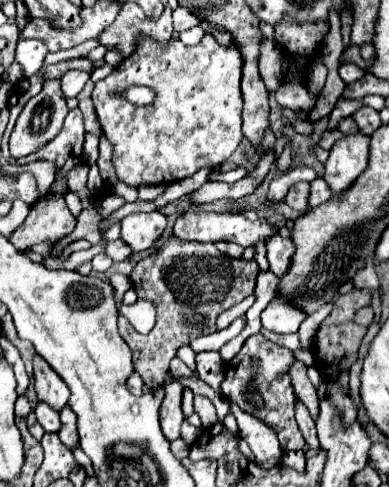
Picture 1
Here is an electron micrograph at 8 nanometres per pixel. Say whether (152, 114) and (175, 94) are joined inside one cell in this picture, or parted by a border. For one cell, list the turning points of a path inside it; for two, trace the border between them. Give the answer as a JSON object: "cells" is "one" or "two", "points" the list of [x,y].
{"cells":"one","points":[[166,105]]}

